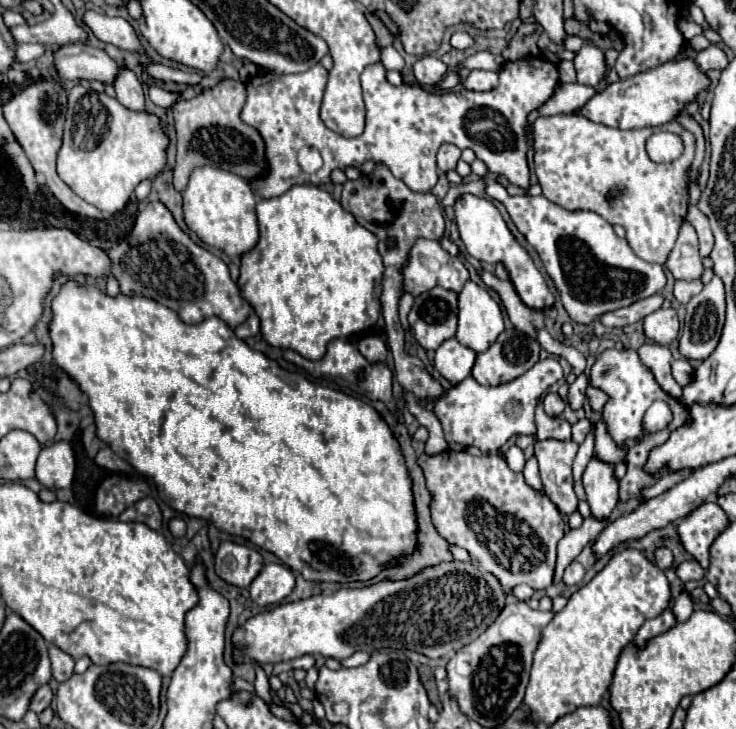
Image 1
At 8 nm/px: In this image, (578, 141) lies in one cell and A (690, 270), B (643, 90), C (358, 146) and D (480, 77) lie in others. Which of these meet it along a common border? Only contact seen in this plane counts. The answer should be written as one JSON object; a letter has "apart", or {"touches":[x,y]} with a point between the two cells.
{"A":{"touches":[674,243]},"B":{"touches":[620,127]},"C":{"touches":[533,136]},"D":"apart"}

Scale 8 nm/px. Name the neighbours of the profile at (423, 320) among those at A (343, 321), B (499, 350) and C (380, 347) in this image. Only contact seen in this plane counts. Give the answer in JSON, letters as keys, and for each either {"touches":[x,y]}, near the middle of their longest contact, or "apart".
{"A":"apart","B":"apart","C":"apart"}

